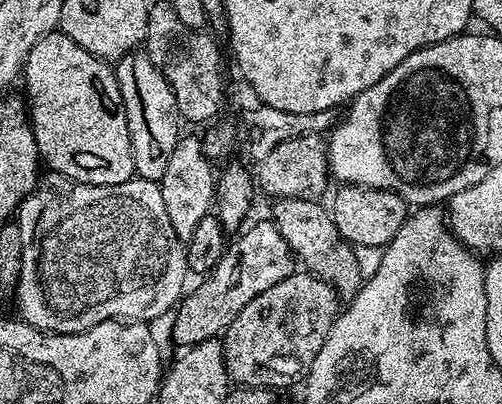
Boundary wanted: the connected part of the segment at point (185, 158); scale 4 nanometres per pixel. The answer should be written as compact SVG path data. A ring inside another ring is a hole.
M183 134L169 158L169 167L157 182L165 202L165 211L169 214L169 222L173 222L173 230L184 242L191 241L197 226L201 226L201 218L212 215L217 200L217 172L211 169L211 164L213 160L207 154L204 141Z

